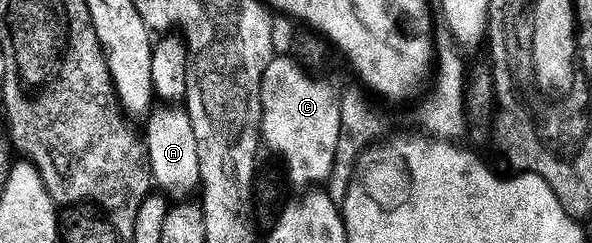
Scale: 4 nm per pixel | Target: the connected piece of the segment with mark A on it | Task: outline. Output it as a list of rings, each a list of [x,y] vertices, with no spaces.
[[[167,107],[156,112],[154,110],[147,118],[143,142],[146,147],[146,158],[150,167],[152,182],[163,190],[170,198],[186,198],[200,186],[198,149],[195,133],[192,132],[189,113],[185,108]]]

